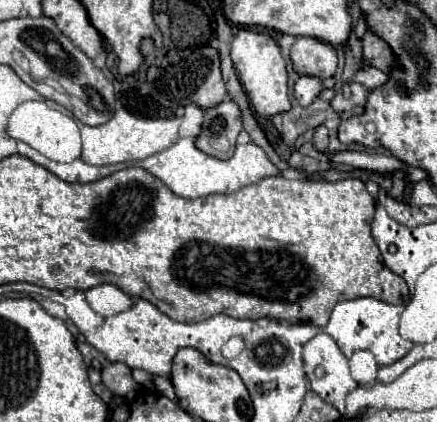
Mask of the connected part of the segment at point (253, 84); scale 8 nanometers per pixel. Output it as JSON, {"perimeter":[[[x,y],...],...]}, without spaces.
{"perimeter":[[[245,28],[240,29],[232,42],[232,62],[238,70],[240,82],[248,94],[252,110],[260,118],[272,118],[276,114],[284,114],[292,108],[288,98],[288,70],[286,60],[275,40],[266,34],[253,32]]]}

